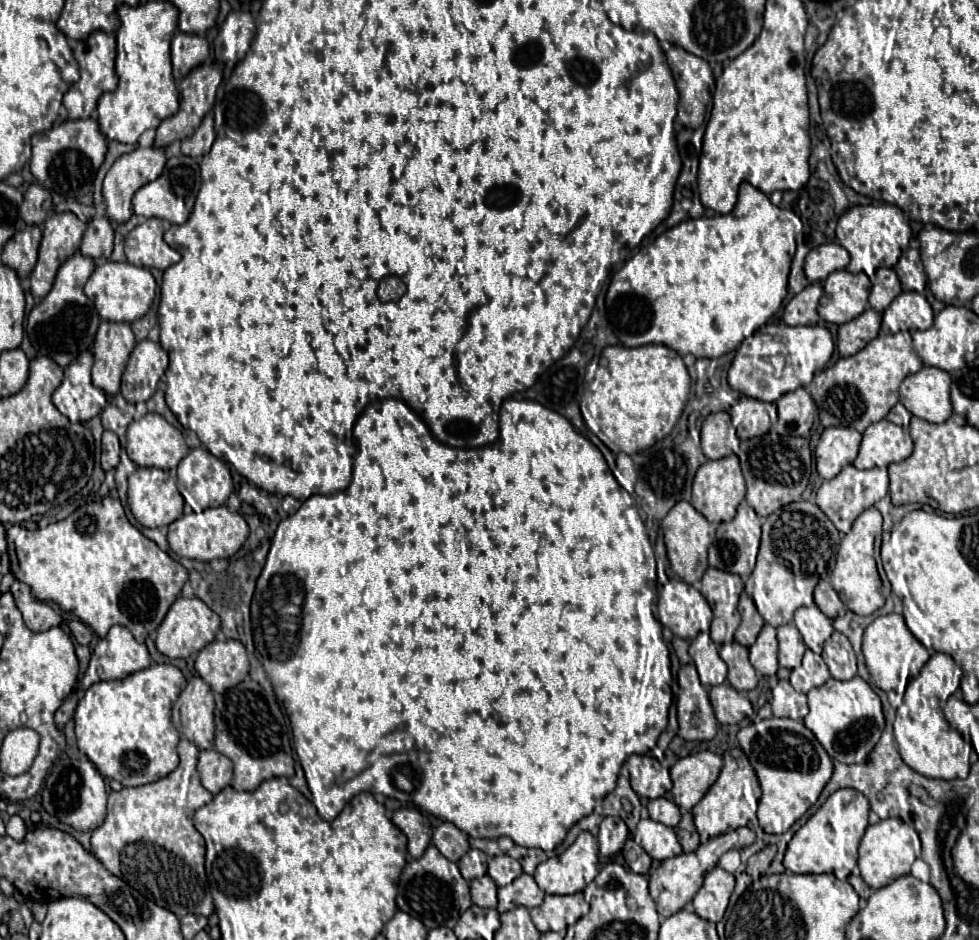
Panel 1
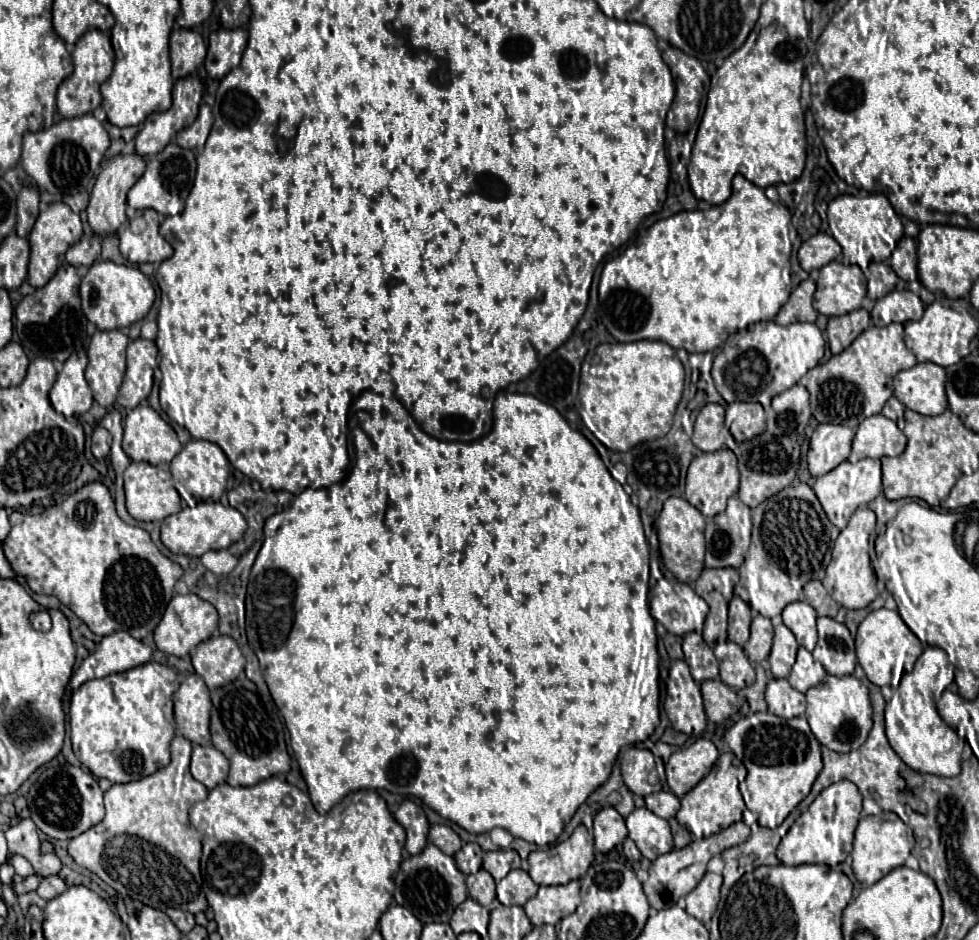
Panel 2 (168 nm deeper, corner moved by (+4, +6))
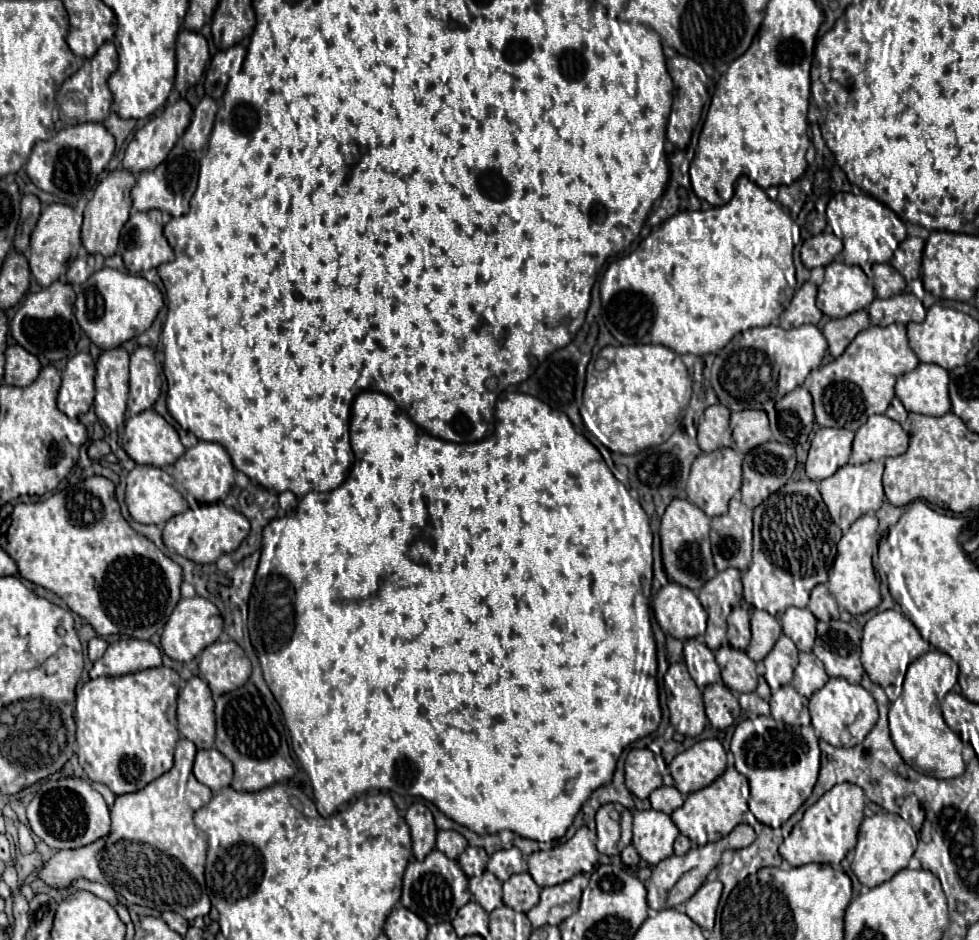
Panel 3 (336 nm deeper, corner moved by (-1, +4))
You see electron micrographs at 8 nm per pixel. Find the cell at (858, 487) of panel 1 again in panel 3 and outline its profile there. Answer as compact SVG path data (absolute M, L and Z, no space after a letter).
M866 462L866 464L846 464L836 474L820 482L820 494L824 498L824 504L836 522L836 526L846 532L852 522L868 512L876 512L884 502L884 490L882 490L882 472L884 462Z

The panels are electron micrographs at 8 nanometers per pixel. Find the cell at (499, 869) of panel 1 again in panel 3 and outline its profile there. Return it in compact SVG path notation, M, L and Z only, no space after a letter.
M516 846L498 850L488 860L488 872L496 874L496 878L502 880L502 882L508 880L512 874L526 872L526 870L528 870L526 860L522 858L522 854L520 854L520 850Z

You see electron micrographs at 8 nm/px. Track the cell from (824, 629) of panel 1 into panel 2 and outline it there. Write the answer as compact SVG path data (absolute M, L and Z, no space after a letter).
M791 602L783 610L785 626L795 634L797 642L809 652L817 644L817 612L807 602Z

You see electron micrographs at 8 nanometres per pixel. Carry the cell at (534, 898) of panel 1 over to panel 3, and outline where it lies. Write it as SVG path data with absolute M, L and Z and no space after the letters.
M528 872L512 874L504 882L504 904L516 912L528 912L540 900L540 888Z

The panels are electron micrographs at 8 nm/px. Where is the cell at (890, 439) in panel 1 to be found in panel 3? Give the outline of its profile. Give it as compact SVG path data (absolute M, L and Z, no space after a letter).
M870 416L856 432L852 444L852 464L900 456L908 448L908 434L888 416Z

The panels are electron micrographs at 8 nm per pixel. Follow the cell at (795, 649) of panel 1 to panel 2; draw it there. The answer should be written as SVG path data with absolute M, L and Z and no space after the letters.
M785 624L775 626L775 640L773 640L773 648L769 654L769 672L773 674L773 678L789 676L791 666L795 664L797 648L799 644L795 642L793 632Z

